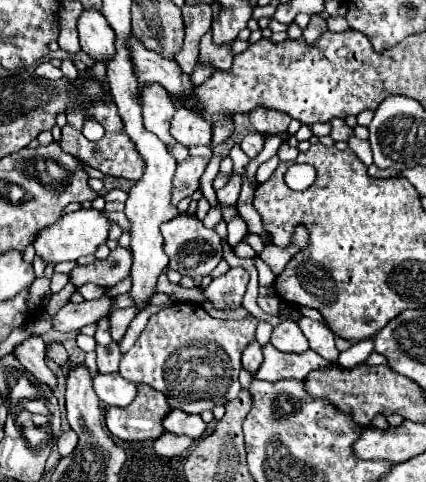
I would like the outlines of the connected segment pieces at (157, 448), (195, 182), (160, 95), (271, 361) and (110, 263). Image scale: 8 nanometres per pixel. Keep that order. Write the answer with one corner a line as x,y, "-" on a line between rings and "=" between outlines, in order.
164,432
160,438
154,440
154,452
158,456
172,458
172,456
180,456
184,450
188,450
190,444
192,444
192,440
188,440
184,436
172,436
172,434
=
190,158
186,162
180,162
172,180
172,204
176,206
182,198
192,196
194,190
200,186
200,176
206,168
206,158
=
148,84
142,86
142,116
144,116
144,126
146,130
154,132
162,142
174,144
174,138
170,136
170,120
176,112
176,104
166,94
164,86
158,84
=
272,344
262,346
264,350
264,362
254,374
256,380
304,380
310,370
318,366
330,366
322,356
318,356
314,350
306,350
302,354
284,354
276,350
=
118,246
110,252
106,260
96,260
88,266
76,266
70,274
70,282
76,286
92,282
102,288
112,288
130,276
130,266
132,266
130,250

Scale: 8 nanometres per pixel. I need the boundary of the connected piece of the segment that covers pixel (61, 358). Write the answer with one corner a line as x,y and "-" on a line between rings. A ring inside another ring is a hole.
58,342
48,344
48,348
46,348
46,356
52,358
58,366
66,366
66,364
68,364
68,352
66,352
64,346
58,344

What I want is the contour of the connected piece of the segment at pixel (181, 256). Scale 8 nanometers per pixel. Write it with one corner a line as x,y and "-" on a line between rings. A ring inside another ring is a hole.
180,214
168,222
162,224
162,236
164,236
164,252
170,258
168,268
180,272
182,276
210,276
212,270
218,266
222,258
222,246
220,246
220,236
206,228
196,216

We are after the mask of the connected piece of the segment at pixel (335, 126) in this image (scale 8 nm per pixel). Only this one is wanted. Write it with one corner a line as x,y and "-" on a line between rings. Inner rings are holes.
332,118
330,124
332,124
330,136
332,136
336,142
338,142
338,140
348,140
348,138
352,136
352,128
350,128
342,118

